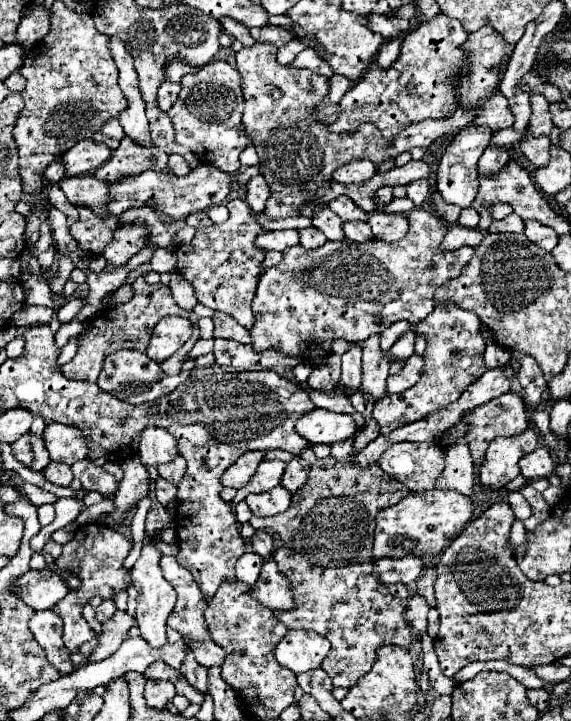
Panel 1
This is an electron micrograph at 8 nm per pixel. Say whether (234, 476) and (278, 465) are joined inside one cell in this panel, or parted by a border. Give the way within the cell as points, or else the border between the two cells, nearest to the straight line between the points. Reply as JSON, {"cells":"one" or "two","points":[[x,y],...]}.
{"cells":"two","points":[[237,491],[248,485],[248,482],[256,474],[258,466],[265,459]]}

